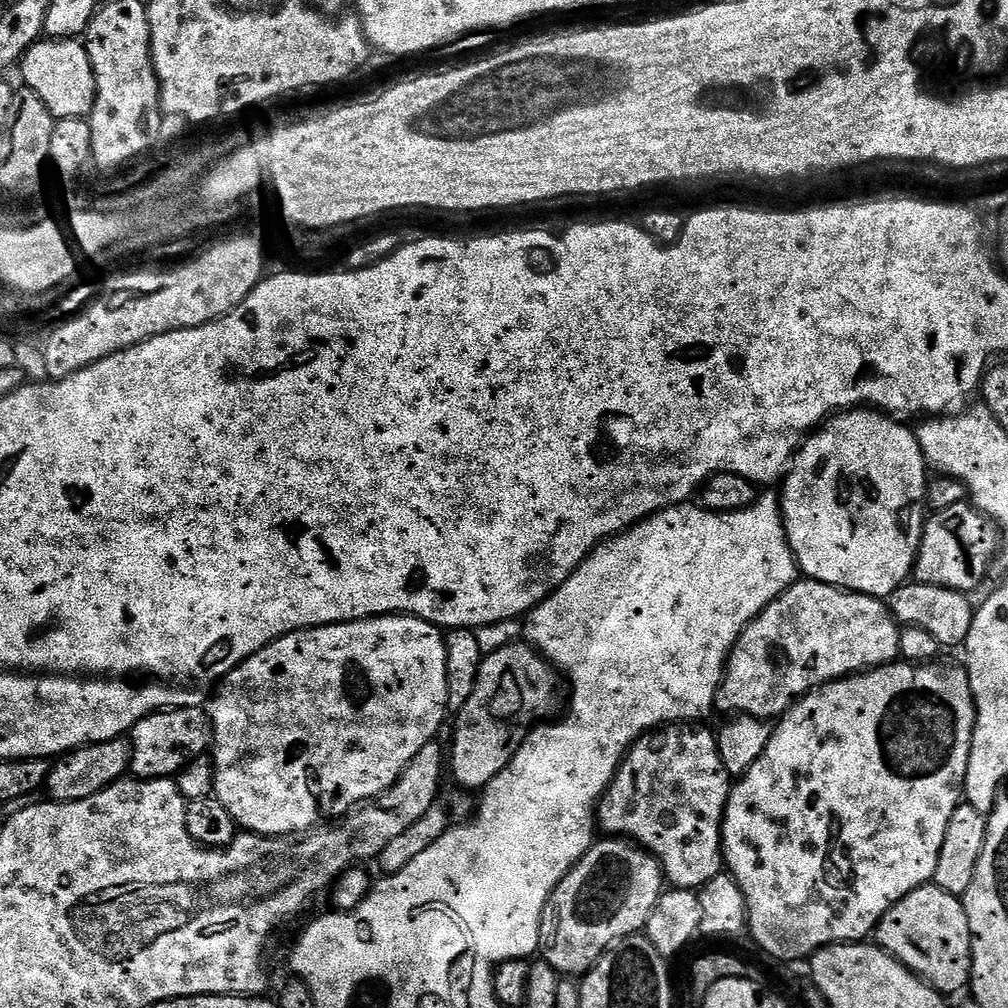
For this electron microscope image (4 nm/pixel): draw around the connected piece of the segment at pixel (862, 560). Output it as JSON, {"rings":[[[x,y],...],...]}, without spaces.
{"rings":[[[867,406],[846,412],[837,412],[831,418],[825,420],[815,432],[811,433],[793,456],[790,471],[782,481],[782,487],[784,487],[784,492],[782,491],[784,529],[786,530],[788,545],[796,559],[797,569],[807,579],[817,580],[835,588],[843,588],[845,592],[860,592],[863,596],[888,598],[891,597],[892,593],[903,588],[909,577],[913,575],[916,555],[920,549],[922,534],[924,533],[930,472],[926,467],[926,461],[915,431],[911,427],[908,429],[904,424],[907,423]]]}

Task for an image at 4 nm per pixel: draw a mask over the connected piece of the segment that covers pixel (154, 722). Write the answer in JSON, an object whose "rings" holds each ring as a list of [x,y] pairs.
{"rings":[[[203,707],[173,708],[153,712],[137,722],[130,733],[132,745],[131,775],[145,780],[172,778],[192,760],[210,748],[210,716]]]}

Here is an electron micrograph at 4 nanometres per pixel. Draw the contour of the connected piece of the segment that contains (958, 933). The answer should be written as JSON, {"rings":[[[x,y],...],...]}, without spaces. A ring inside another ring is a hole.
{"rings":[[[935,883],[924,885],[902,898],[881,918],[874,940],[895,960],[906,965],[937,992],[967,989],[972,978],[972,935],[961,897],[946,894]]]}

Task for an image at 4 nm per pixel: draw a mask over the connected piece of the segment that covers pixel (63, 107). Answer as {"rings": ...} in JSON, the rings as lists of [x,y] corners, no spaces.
{"rings":[[[41,39],[18,65],[18,73],[24,81],[23,87],[34,90],[42,102],[46,102],[46,110],[57,120],[66,118],[87,118],[92,115],[96,83],[94,70],[90,66],[88,51],[79,39],[53,40]]]}

